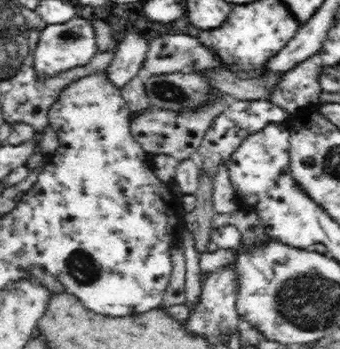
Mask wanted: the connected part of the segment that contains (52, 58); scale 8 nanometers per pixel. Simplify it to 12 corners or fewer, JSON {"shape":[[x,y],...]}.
{"shape":[[91,21],[46,25],[34,50],[38,80],[95,55]]}

